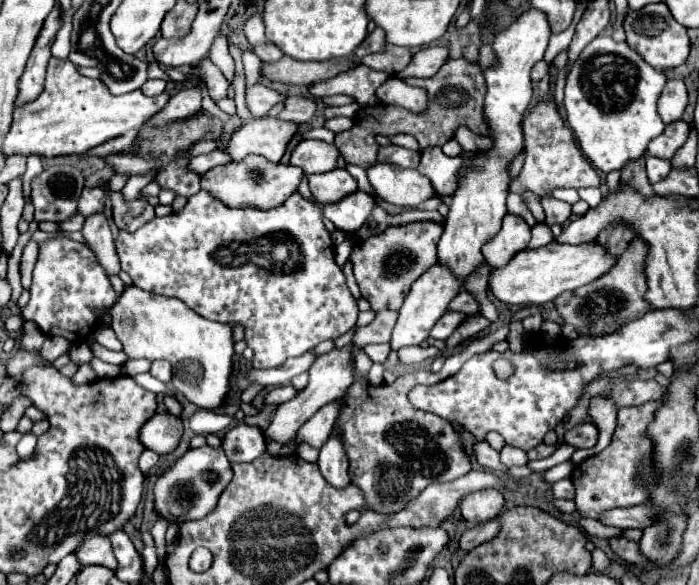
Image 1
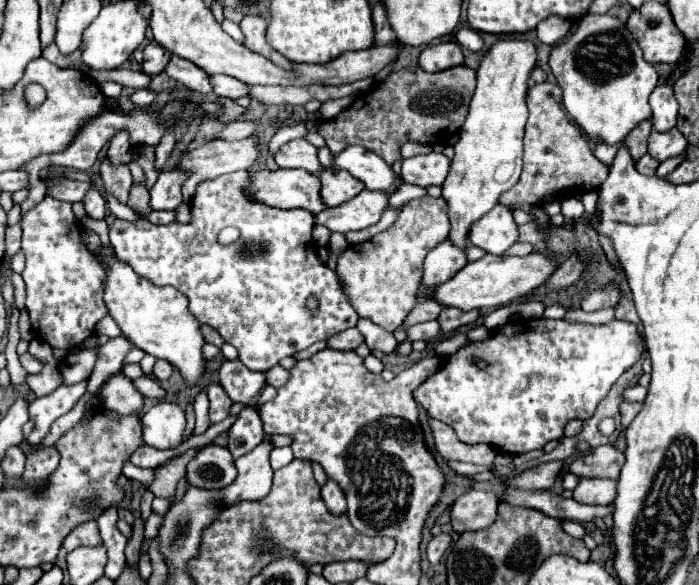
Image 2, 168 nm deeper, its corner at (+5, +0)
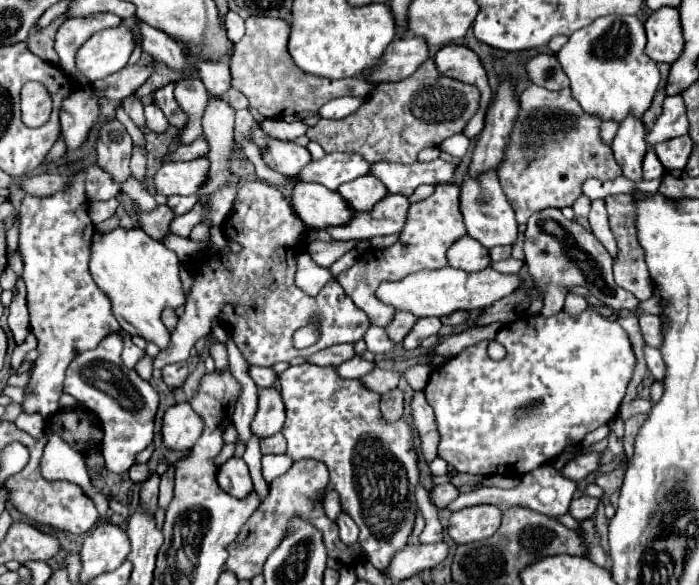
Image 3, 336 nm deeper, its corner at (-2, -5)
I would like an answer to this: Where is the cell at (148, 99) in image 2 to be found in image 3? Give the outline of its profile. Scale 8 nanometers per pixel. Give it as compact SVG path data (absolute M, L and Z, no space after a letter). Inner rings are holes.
M148 104L148 106L144 108L144 114L146 114L146 128L152 130L154 134L164 134L164 132L170 128L164 112L162 112L158 106Z

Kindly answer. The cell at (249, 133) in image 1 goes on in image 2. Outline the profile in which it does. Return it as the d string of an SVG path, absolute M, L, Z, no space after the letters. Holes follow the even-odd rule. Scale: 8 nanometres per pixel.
M247 137L247 139L241 139L241 141L225 141L225 139L213 139L211 143L199 147L199 149L193 149L189 153L185 153L179 161L179 167L189 171L191 177L185 181L183 185L183 201L191 201L193 193L195 193L195 187L201 183L201 181L207 181L207 179L215 179L219 175L225 175L225 173L235 173L235 171L243 171L243 169L251 169L255 165L259 157L259 141L255 137Z

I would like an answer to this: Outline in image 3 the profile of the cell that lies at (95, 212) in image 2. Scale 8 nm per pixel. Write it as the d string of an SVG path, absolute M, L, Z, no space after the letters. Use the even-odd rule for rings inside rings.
M88 166L86 168L86 196L90 202L96 202L96 200L110 200L110 198L116 198L116 194L120 192L120 186L116 186L114 178L102 170L100 166Z

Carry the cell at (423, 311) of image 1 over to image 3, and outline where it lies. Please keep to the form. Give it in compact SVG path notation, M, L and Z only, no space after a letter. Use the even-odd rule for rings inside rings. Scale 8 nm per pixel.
M462 236L448 250L448 264L460 270L484 270L490 266L490 254L474 238Z

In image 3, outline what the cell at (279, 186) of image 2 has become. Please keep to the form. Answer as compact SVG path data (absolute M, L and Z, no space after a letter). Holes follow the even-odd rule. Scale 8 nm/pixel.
M298 182L292 192L292 206L308 228L340 226L356 216L356 210L338 192L326 190L320 184Z

